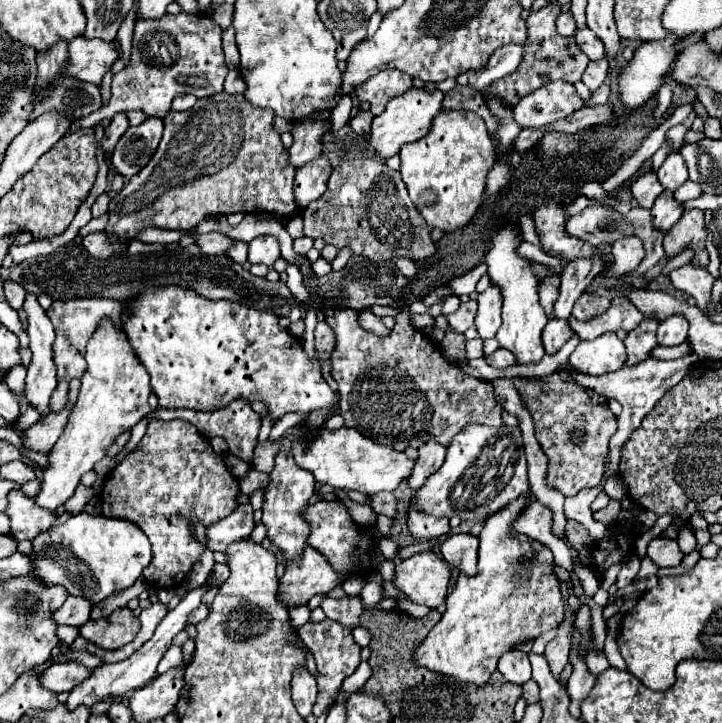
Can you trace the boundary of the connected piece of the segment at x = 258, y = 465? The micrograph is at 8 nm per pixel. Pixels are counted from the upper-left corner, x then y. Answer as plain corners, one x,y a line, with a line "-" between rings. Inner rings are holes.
280,441
276,443
264,443
264,445
258,445
256,451
254,451
254,463
252,467
256,471
264,471
264,473
270,473
274,469
274,457
278,453
278,447
280,447

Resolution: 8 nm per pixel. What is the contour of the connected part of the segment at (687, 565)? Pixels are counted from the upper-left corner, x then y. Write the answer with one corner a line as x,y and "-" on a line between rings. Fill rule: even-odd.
694,550
685,555
682,563
679,566
672,568
659,568
657,571
657,577
660,578
664,575
681,575
690,570
700,558
700,552
698,550

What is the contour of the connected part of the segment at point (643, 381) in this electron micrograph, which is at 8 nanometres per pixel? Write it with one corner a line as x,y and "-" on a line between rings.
686,355
682,359
676,359
676,361
662,361
662,359
646,359
644,363
640,365
634,365
634,367
622,367
620,371
614,371
614,373
606,373
606,375
598,375
598,377
592,377
592,375
582,375
578,371
574,371
570,365
560,365
558,371
566,371
566,375
570,379
574,379
580,387
586,387
586,389
592,389
592,391
598,391
600,395
608,397
608,399
616,399
620,405
622,405
622,415
618,417
618,429
616,433
610,437
610,451
608,451
608,457
606,457
606,469
604,469
604,477
616,477
618,473
618,463
620,463
620,457
622,457
622,447
624,443
630,439
632,431
636,431
642,423
642,419
652,411
652,407
662,399
662,395
674,387
676,383
680,383
680,379
692,369
692,365
698,361
698,355

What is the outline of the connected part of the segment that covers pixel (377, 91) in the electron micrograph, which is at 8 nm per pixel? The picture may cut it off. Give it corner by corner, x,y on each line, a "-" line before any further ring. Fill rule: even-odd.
384,69
378,75
374,75
368,83
370,85
360,85
356,89
356,97
360,103
370,105
372,115
380,115
390,99
394,99
410,89
412,79
410,79
410,75
404,75
402,71

